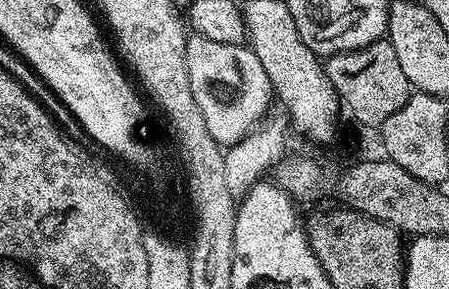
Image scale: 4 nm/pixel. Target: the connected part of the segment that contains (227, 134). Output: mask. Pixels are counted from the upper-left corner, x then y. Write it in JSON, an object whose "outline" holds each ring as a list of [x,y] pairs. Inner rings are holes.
{"outline":[[[190,36],[185,42],[185,58],[187,59],[187,79],[191,83],[191,95],[195,95],[195,103],[199,111],[203,111],[203,119],[207,122],[207,131],[216,139],[218,145],[228,147],[242,141],[248,133],[252,133],[265,120],[274,104],[273,88],[267,79],[267,71],[263,71],[263,63],[245,45],[228,45],[215,43],[211,39]]]}

